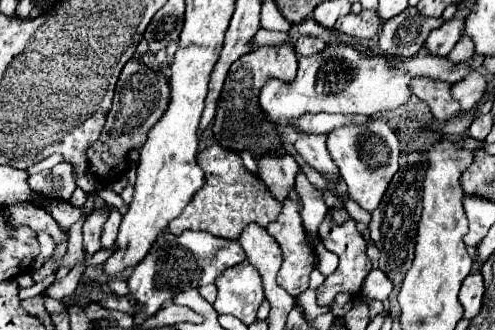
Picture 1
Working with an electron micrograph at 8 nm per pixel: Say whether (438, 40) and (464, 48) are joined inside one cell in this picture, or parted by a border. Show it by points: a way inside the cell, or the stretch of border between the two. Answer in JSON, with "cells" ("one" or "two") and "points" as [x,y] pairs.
{"cells":"two","points":[[447,56],[449,53],[451,53],[451,51],[455,48],[455,45],[457,45],[457,43],[464,37],[465,34]]}

